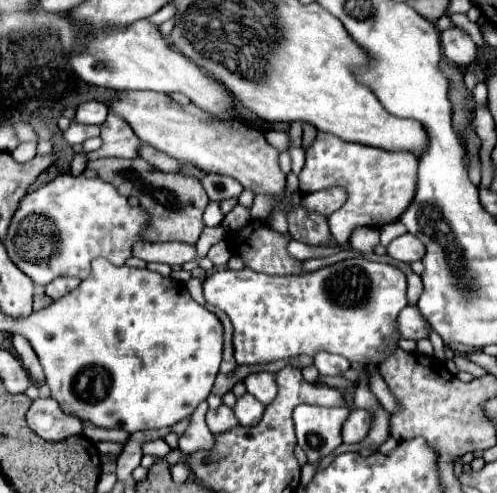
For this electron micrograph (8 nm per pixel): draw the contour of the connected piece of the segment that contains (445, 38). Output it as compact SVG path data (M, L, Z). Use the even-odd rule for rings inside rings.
M460 28L444 30L442 32L442 50L448 62L456 64L458 68L468 68L476 56L478 56L478 46L472 42L472 38L462 32Z

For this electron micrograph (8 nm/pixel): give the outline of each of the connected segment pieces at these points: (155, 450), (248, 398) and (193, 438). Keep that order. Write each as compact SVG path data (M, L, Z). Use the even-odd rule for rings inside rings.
M150 440L142 444L144 454L154 454L154 456L166 456L170 452L170 446L164 440Z
M244 394L236 400L234 414L242 426L254 426L256 422L260 422L262 412L264 412L264 406L256 398L252 398L252 394Z
M202 402L198 406L198 410L190 416L190 424L188 428L184 430L184 434L178 438L178 448L184 452L184 454L192 454L196 450L202 450L202 448L212 448L214 446L214 436L212 432L208 430L206 426L206 420L204 420L204 414L208 410L208 404Z

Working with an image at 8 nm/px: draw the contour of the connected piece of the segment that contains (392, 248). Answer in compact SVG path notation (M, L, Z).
M402 234L402 236L394 238L388 244L386 250L388 250L388 256L392 256L396 260L402 260L402 262L422 260L422 256L426 254L424 244L416 236L412 236L412 234Z

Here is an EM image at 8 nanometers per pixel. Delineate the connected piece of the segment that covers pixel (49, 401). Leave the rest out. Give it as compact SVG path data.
M38 398L26 414L28 426L44 440L58 442L68 436L82 434L82 420L64 414L54 398Z

